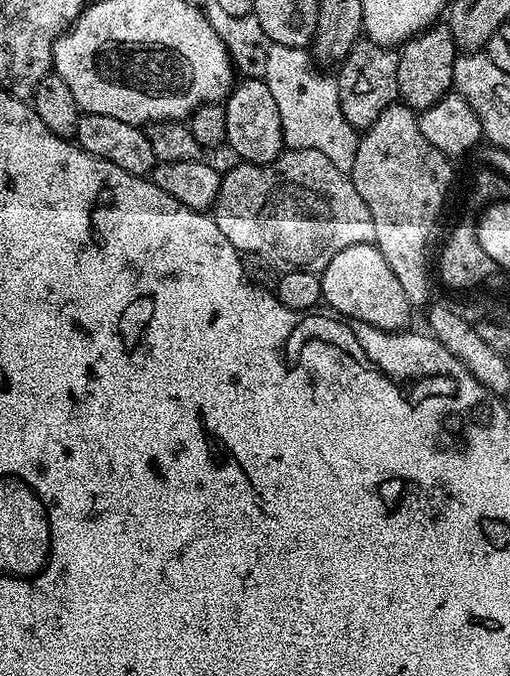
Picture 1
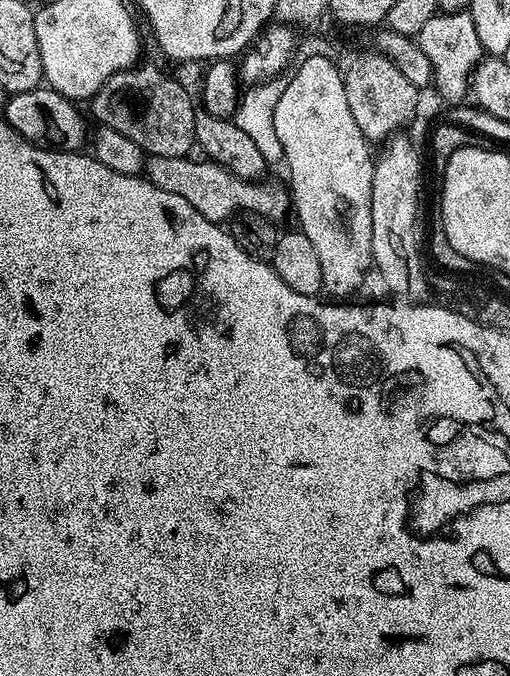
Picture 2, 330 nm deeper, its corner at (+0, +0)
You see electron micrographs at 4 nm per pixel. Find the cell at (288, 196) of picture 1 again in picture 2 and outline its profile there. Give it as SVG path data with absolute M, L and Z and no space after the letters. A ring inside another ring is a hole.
M148 156L144 162L143 175L154 186L166 190L170 194L178 194L178 198L186 198L198 214L207 220L227 221L237 212L257 212L267 220L280 222L290 212L290 192L283 183L264 184L255 180L243 180L235 176L230 169L206 160L189 160L187 156L178 158L162 158Z

